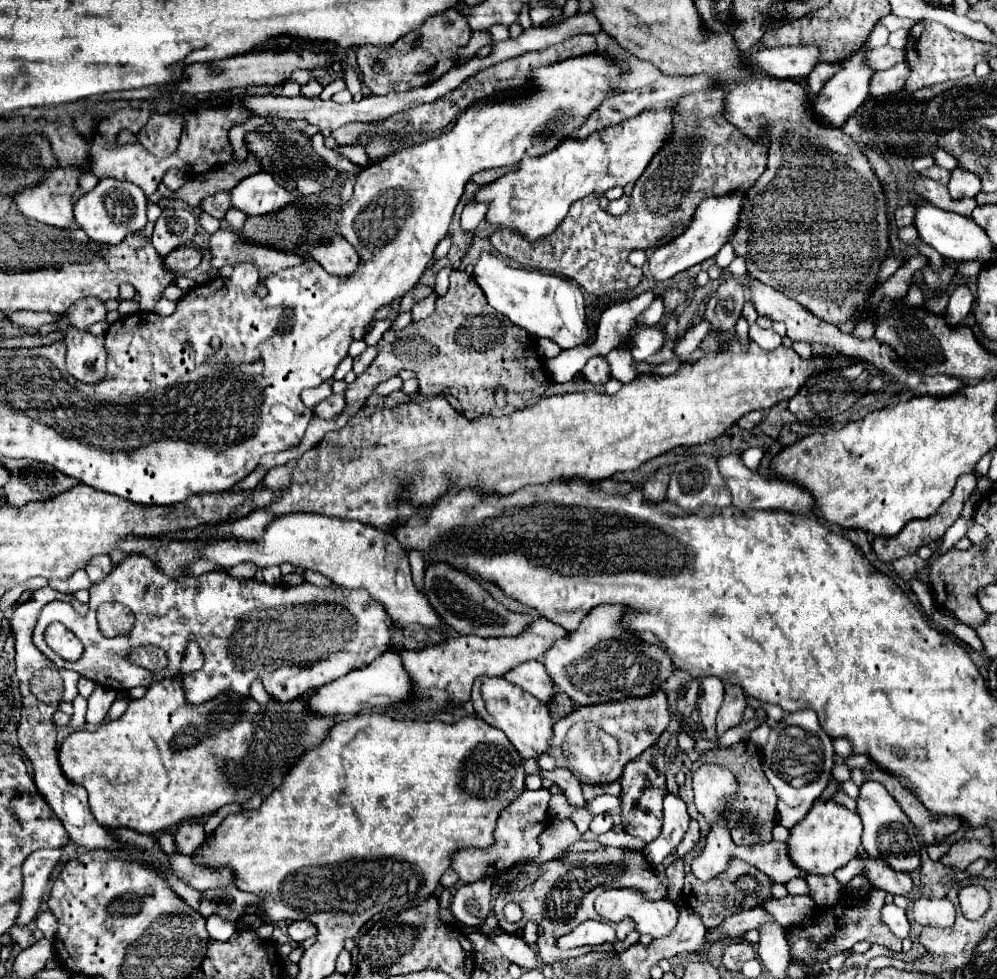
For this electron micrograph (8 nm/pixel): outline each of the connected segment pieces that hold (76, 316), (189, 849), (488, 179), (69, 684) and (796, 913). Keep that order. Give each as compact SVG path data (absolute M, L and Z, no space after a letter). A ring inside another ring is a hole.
M88 297L88 299L76 301L76 303L68 309L66 315L70 317L70 323L72 323L74 327L86 331L88 325L106 319L106 305L104 305L100 299Z
M184 823L184 825L180 825L180 829L176 831L174 837L176 837L178 851L180 851L182 855L190 855L190 857L192 857L192 855L198 851L198 847L202 847L204 841L206 841L204 827L198 825L198 823L194 823L194 825Z
M500 167L500 169L480 171L480 173L476 173L476 175L472 177L472 181L474 181L474 183L478 183L478 185L482 187L482 185L488 185L488 183L492 183L494 179L498 179L498 177L502 177L502 175L510 173L510 171L512 171L512 167Z
M60 669L60 675L64 679L64 697L62 697L62 701L72 701L78 695L80 675L76 675L76 671L68 671L68 669Z
M788 895L784 899L768 899L762 903L768 913L774 915L774 919L782 927L790 927L800 923L800 919L810 919L816 911L816 903L812 897L802 897L802 895Z

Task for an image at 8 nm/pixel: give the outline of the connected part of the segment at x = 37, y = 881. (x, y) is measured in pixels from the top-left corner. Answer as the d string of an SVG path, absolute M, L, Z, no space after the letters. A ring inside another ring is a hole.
M40 849L24 861L24 891L20 901L18 925L28 925L40 909L42 897L50 885L54 869L62 863L62 849Z

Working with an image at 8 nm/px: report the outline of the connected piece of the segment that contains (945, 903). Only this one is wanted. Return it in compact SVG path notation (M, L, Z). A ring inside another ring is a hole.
M920 897L912 905L912 919L920 925L934 925L934 927L950 927L954 923L956 909L950 899L930 899Z

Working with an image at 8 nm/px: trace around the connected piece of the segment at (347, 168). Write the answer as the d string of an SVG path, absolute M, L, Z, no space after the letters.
M316 133L314 139L312 139L312 143L314 143L316 153L318 153L330 167L338 167L338 171L344 171L344 173L352 173L352 171L356 169L356 165L354 165L352 161L348 161L338 149L328 149L328 147L324 145L322 133Z

